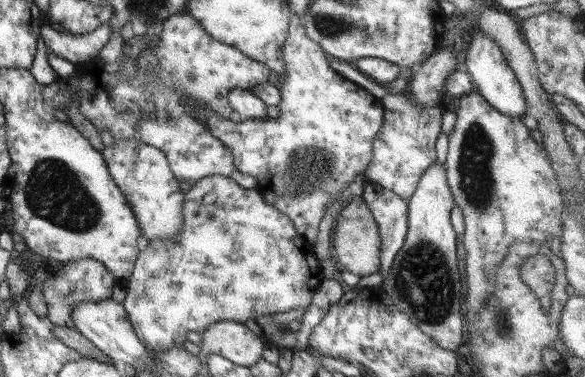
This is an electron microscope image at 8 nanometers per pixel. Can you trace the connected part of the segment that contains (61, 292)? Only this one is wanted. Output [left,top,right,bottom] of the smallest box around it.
[41,258,121,328]

